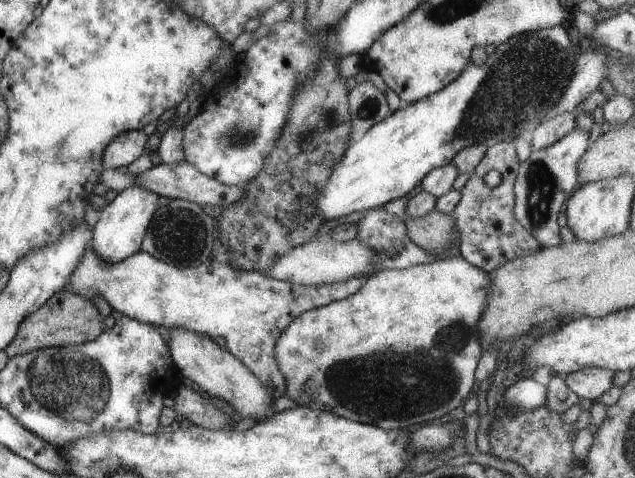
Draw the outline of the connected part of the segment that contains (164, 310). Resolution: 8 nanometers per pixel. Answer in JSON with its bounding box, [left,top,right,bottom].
[63,248,366,399]

